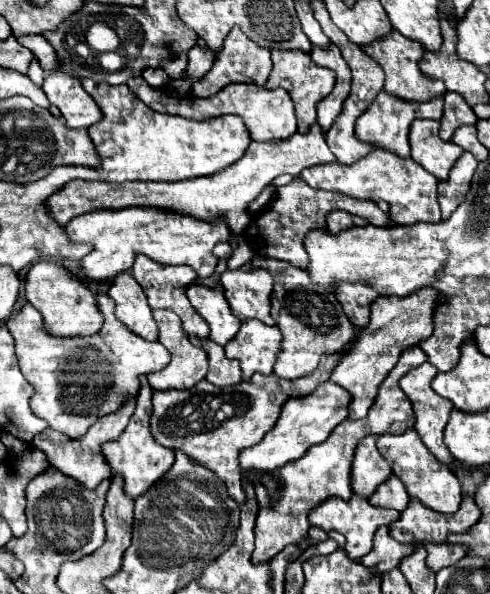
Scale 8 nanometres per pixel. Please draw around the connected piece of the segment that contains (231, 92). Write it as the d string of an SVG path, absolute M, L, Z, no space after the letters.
M140 76L130 78L128 88L142 102L146 102L146 106L150 106L152 110L164 112L164 114L180 114L180 116L192 118L192 120L206 120L206 118L216 118L216 116L224 116L224 114L236 114L244 120L244 124L250 130L252 140L256 140L256 142L280 142L280 140L290 138L296 132L294 104L284 88L270 90L270 88L258 86L258 84L228 84L226 88L222 88L222 92L218 92L210 98L204 98L204 100L198 100L192 94L188 96L188 100L174 100L174 96L170 96L168 90L162 92L158 88L152 88Z

